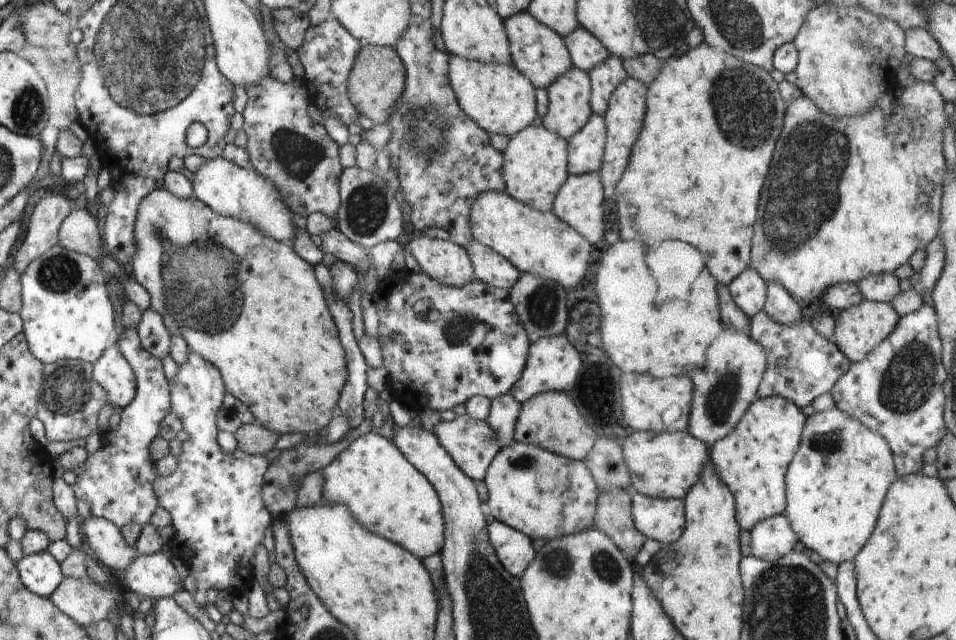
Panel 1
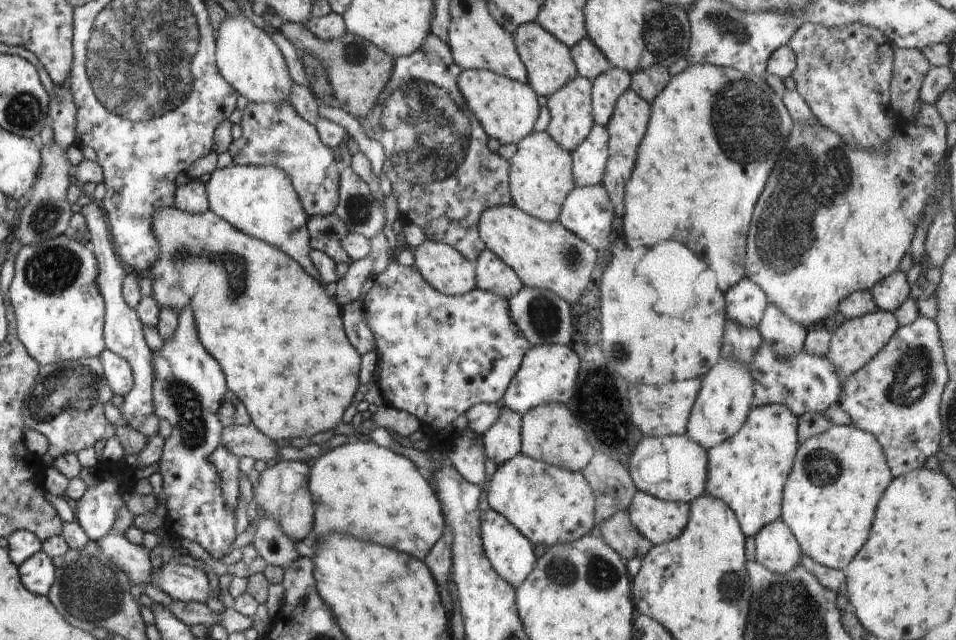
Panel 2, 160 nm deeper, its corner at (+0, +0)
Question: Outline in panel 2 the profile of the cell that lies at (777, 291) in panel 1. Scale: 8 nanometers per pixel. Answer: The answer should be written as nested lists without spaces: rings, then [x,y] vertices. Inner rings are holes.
[[[768,303],[757,331],[764,343],[768,343],[779,357],[792,358],[805,348],[808,330],[792,322],[776,305]]]

